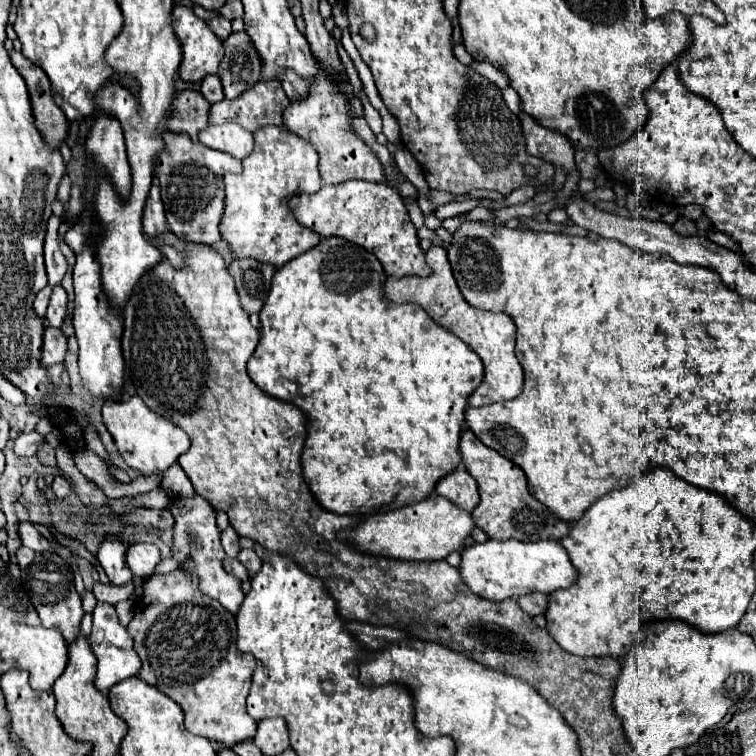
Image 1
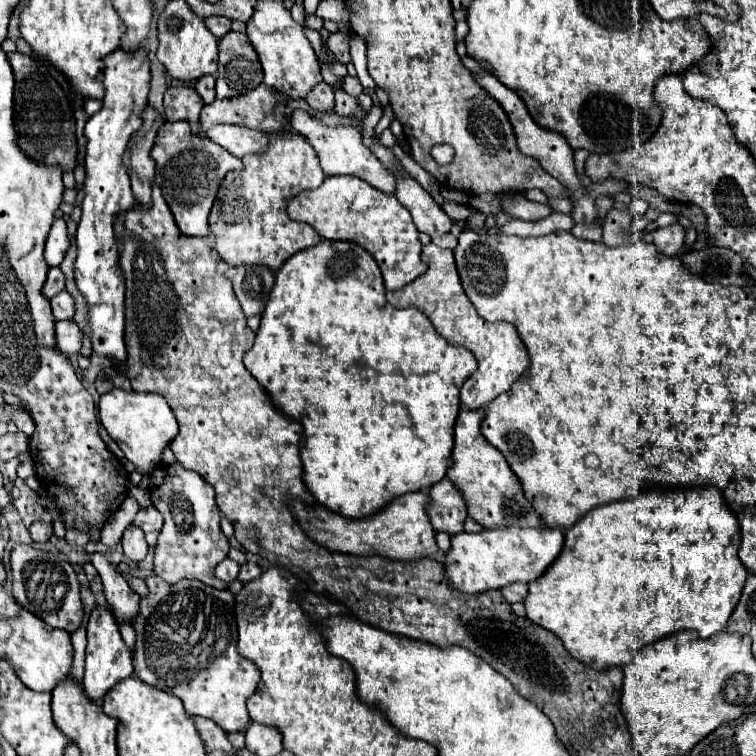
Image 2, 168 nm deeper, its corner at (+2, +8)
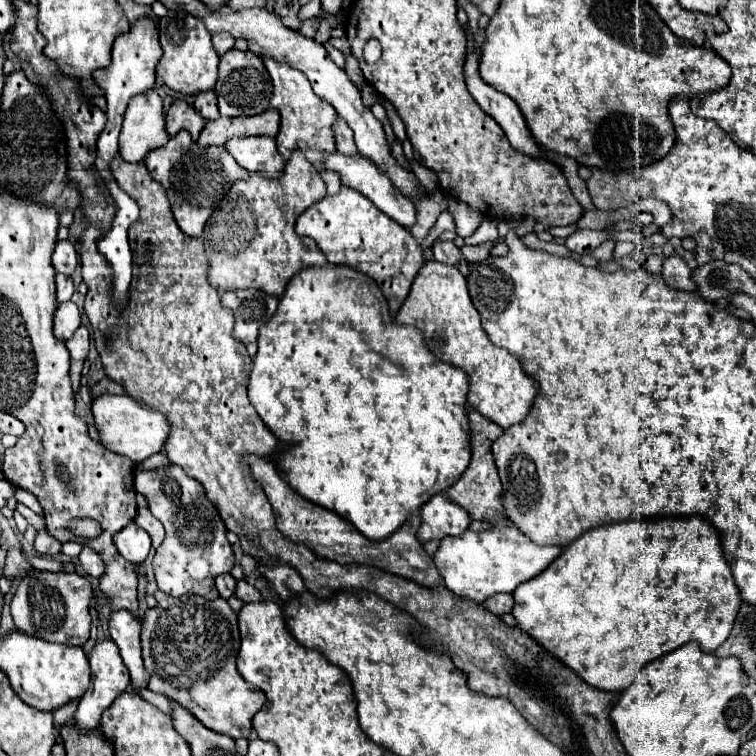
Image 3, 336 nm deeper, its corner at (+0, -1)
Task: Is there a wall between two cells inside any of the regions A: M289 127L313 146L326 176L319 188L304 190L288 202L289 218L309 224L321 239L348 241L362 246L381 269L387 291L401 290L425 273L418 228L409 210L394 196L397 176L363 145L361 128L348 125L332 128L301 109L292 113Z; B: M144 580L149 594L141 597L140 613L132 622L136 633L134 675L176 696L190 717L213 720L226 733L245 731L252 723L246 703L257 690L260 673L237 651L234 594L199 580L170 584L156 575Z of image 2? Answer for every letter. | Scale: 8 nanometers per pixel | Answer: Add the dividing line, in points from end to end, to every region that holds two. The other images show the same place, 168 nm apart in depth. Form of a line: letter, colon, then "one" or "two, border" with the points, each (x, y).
A: two, border (326, 177), (335, 174), (354, 175), (364, 179), (375, 188), (393, 195)
B: one

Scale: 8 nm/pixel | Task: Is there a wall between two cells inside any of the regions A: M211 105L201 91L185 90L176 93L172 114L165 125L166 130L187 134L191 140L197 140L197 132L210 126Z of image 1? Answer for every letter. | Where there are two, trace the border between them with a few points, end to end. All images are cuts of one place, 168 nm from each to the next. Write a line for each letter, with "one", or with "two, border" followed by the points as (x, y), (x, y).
A: one

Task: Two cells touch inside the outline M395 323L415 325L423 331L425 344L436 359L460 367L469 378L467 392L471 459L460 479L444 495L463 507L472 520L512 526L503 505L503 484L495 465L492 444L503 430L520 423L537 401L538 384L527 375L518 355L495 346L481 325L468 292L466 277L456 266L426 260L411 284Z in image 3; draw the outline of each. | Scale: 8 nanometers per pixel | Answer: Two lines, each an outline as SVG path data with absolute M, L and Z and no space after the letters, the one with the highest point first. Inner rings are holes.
M426 260L411 284L410 293L405 303L399 308L395 323L415 325L423 331L425 344L436 359L460 367L469 378L467 407L478 411L488 421L493 421L502 429L520 423L537 401L538 384L532 375L527 375L518 355L512 354L504 347L495 346L481 325L481 318L475 309L468 292L466 277L456 266L447 265L436 260Z
M468 407L468 423L471 448L469 466L467 466L460 479L447 488L444 495L450 501L457 503L457 506L463 507L472 520L485 521L492 524L492 526L512 526L511 520L505 514L503 484L501 483L492 452L493 441L503 434L504 429L493 423L493 421L488 421L478 411L470 407Z

